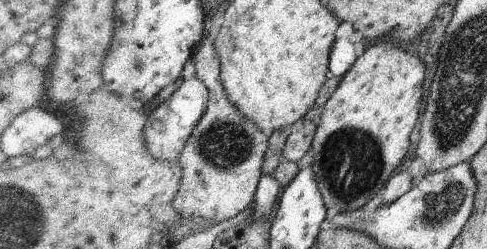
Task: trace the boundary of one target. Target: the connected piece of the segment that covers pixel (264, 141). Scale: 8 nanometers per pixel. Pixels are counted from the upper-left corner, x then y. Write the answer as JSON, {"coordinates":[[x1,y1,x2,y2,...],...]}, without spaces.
{"coordinates":[[207,35,193,58,197,76,207,84,211,100,208,113,181,156,184,182,173,204,183,216,208,218,214,225,242,214,256,200,271,140,271,134,252,118,246,118,230,99,222,75,224,62,216,41,217,38]]}

